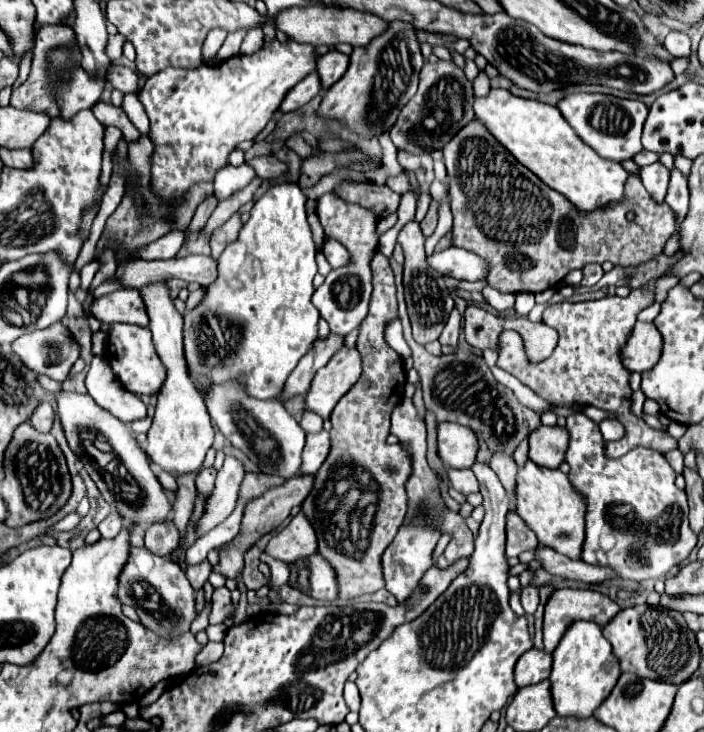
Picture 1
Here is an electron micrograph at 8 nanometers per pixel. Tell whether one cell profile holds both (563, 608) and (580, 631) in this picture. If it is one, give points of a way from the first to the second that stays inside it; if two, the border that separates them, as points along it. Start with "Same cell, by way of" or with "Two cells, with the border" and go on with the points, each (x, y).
Two cells, with the border (552, 653), (560, 644), (561, 638), (569, 629), (569, 626), (572, 626), (575, 622), (586, 620), (602, 627)

